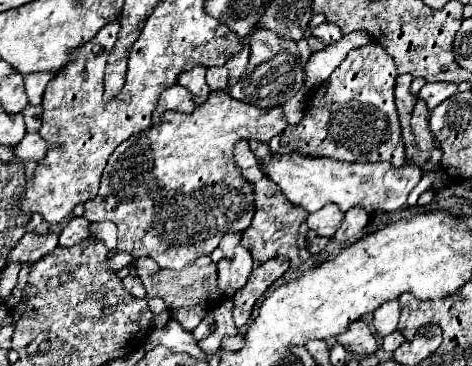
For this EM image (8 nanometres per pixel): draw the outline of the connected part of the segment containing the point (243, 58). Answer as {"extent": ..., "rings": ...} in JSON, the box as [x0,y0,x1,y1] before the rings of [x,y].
{"extent":[227,44,249,86],"rings":[[[245,44],[243,48],[241,48],[241,52],[237,54],[237,58],[233,56],[231,60],[227,60],[227,68],[229,68],[229,72],[231,72],[231,86],[241,78],[241,74],[245,72],[245,68],[247,68],[247,62],[249,62],[249,44]]]}

